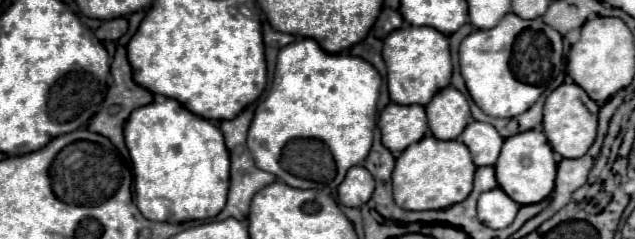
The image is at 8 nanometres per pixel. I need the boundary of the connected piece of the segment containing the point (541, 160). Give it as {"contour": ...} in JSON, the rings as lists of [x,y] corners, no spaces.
{"contour":[[[527,130],[527,132],[515,134],[513,138],[507,138],[501,148],[499,160],[495,164],[495,176],[497,176],[499,188],[523,206],[545,200],[553,192],[555,174],[557,174],[555,154],[549,146],[549,140],[539,130]]]}

